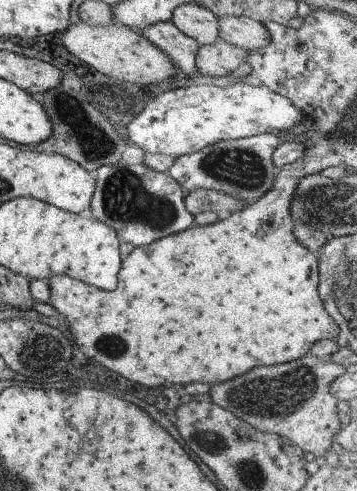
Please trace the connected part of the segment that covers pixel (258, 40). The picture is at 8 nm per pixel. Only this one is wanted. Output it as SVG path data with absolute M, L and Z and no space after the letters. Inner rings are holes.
M241 16L219 17L219 40L243 48L245 51L262 48L271 40L263 23Z

